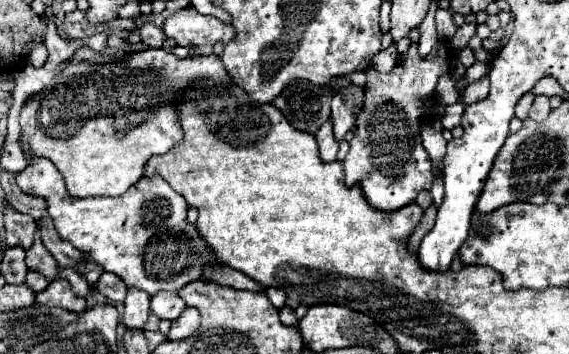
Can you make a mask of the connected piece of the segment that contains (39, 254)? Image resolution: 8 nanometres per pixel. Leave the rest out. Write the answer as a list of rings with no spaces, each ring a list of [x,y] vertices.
[[[37,227],[35,231],[35,241],[33,245],[27,249],[27,267],[29,269],[37,269],[41,275],[45,275],[49,281],[53,281],[57,277],[57,261],[53,259],[53,255],[45,249],[43,241],[41,241],[41,229]]]

